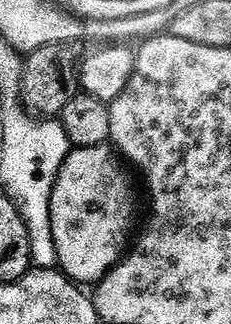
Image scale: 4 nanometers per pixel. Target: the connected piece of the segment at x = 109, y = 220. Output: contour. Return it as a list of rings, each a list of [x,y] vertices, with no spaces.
[[[107,144],[86,146],[73,148],[69,152],[64,166],[56,177],[50,203],[56,260],[64,276],[81,286],[92,287],[99,283],[113,267],[124,260],[130,248],[134,230],[137,228],[136,189],[132,186],[132,177],[128,174],[127,168],[129,169],[129,166],[115,148]]]

